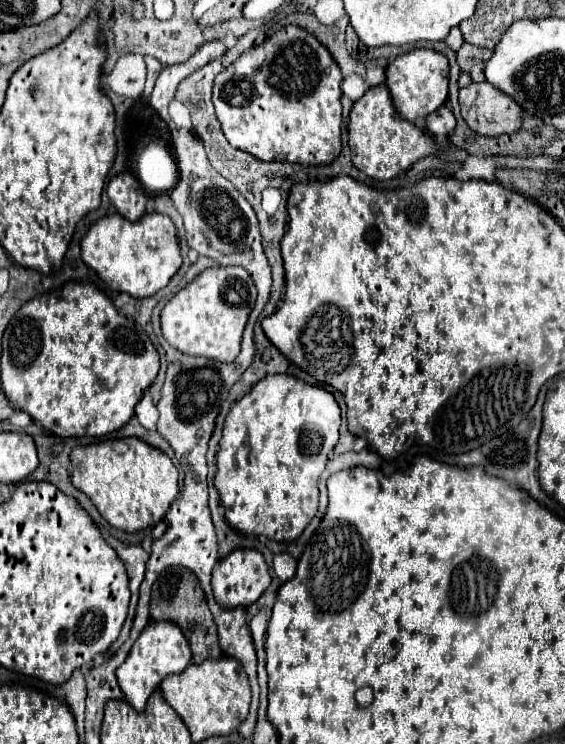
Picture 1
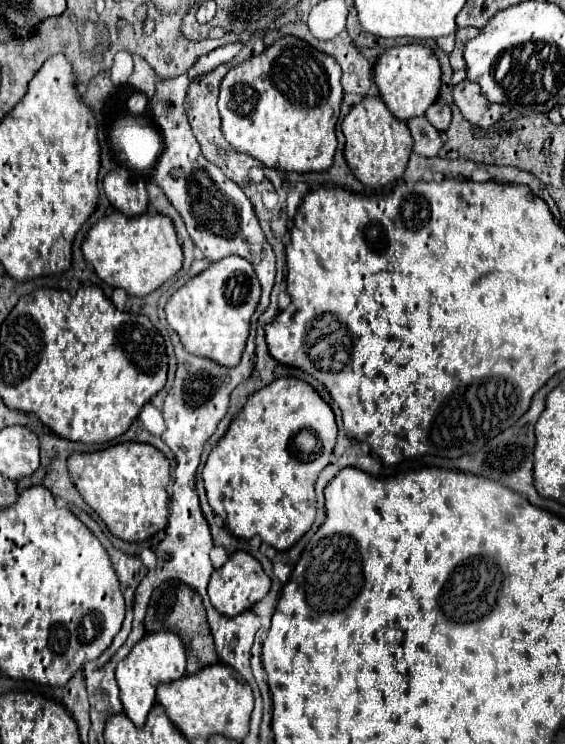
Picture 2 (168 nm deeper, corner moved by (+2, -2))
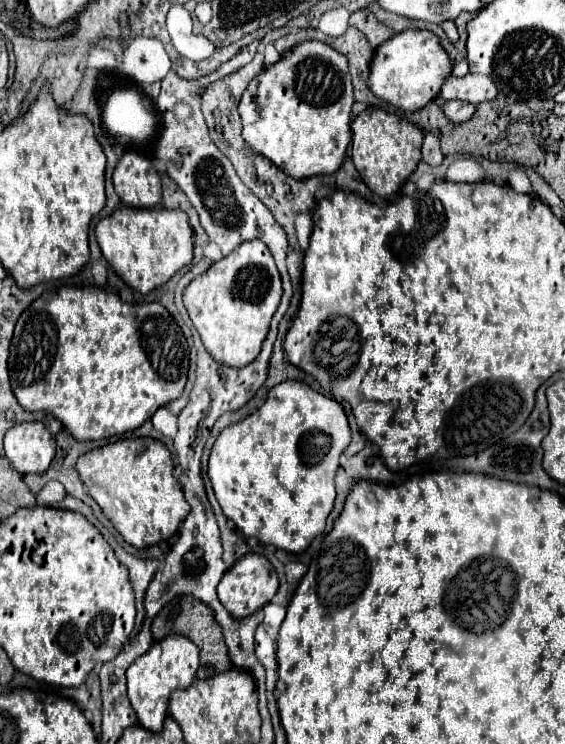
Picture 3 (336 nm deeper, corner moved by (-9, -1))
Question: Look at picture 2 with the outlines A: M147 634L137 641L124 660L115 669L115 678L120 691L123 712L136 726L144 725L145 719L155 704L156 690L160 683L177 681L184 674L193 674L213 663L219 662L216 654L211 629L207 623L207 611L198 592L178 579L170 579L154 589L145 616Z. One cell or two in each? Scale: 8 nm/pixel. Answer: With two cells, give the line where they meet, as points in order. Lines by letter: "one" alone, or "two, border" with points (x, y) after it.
A: two, border (147, 633), (166, 629), (176, 634), (185, 647), (185, 671), (187, 673)

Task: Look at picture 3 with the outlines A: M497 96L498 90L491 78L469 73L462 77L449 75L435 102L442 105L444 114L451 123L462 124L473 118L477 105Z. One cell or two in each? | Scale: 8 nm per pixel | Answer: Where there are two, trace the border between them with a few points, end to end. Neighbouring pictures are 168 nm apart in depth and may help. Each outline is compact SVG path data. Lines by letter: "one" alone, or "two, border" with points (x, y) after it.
A: two, border (441, 104), (444, 101), (455, 98), (463, 99), (476, 105)

